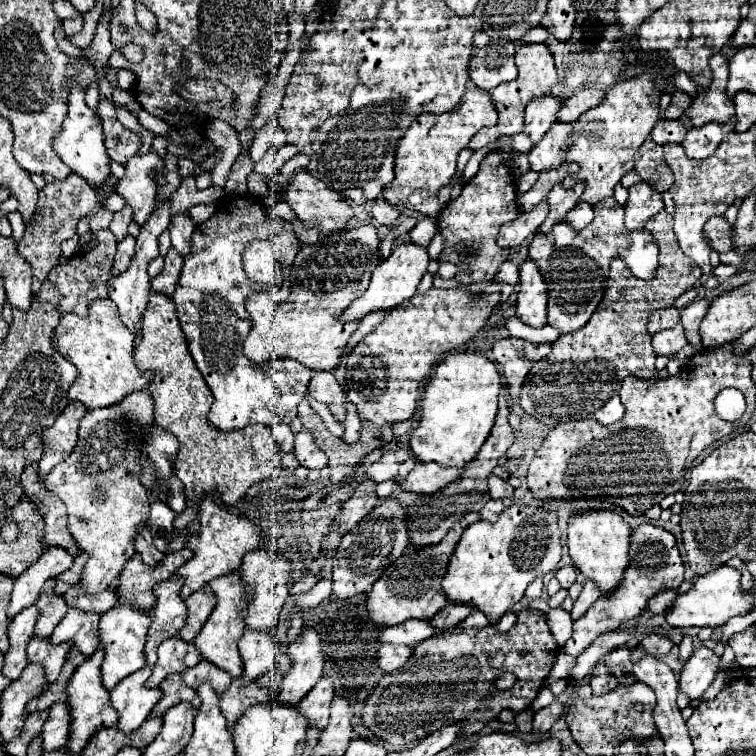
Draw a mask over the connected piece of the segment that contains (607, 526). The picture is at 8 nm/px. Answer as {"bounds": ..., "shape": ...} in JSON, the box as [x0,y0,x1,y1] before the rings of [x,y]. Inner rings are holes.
{"bounds":[568,509,630,593],"shape":[[[590,509],[570,515],[568,519],[568,553],[578,571],[596,581],[604,593],[610,593],[622,581],[622,573],[628,567],[628,537],[630,525],[618,511]]]}

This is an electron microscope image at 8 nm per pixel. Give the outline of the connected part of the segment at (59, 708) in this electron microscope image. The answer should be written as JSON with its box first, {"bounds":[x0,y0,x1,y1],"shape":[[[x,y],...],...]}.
{"bounds":[44,701,70,749],"shape":[[[58,701],[50,707],[50,717],[44,723],[44,749],[62,749],[70,741],[70,705],[68,701]]]}

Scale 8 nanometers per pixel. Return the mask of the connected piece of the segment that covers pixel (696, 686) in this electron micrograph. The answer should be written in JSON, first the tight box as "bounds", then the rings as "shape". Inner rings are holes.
{"bounds":[680,647,722,699],"shape":[[[698,647],[680,673],[680,691],[684,691],[690,699],[702,697],[720,673],[720,661],[722,659],[712,649]]]}

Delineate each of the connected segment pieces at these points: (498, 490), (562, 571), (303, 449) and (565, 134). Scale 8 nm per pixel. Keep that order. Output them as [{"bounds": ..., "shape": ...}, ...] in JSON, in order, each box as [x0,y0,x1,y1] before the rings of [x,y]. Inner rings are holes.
[{"bounds":[488,475,512,499],"shape":[[[496,475],[488,477],[488,489],[490,489],[488,493],[492,499],[502,499],[502,497],[508,497],[512,493],[512,487],[508,485],[508,481],[502,481]]]},{"bounds":[556,565,576,589],"shape":[[[564,565],[556,571],[556,579],[560,581],[560,587],[568,589],[576,581],[576,569],[572,565]]]},{"bounds":[296,427,328,469],"shape":[[[302,427],[296,433],[296,457],[298,457],[300,465],[304,465],[308,469],[322,469],[328,465],[326,453],[318,447],[312,431],[306,427]]]},{"bounds":[530,123,572,171],"shape":[[[554,123],[550,131],[536,143],[530,153],[530,167],[534,171],[544,171],[544,169],[554,169],[560,167],[564,161],[564,153],[568,151],[566,141],[572,135],[572,125],[570,123]]]}]

